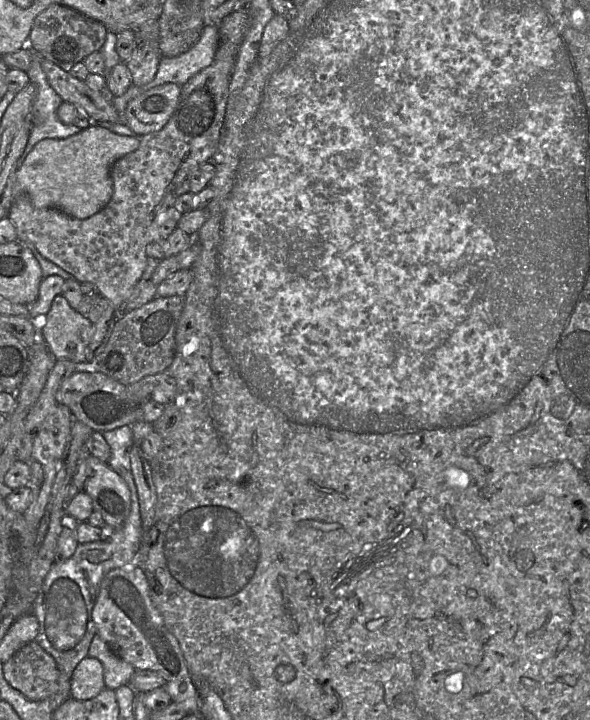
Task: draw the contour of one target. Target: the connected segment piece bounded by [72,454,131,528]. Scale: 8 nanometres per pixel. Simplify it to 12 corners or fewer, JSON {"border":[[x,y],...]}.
{"border":[[89,454],[75,491],[90,496],[107,527],[124,524],[130,490],[108,463]]}

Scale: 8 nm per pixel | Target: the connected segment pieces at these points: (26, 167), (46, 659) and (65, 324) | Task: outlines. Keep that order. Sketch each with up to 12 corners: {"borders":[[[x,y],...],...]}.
{"borders":[[[90,125],[42,140],[14,170],[12,201],[90,218],[112,165],[140,137]],[[35,640],[4,663],[14,689],[32,701],[59,689],[57,664]],[[62,294],[42,328],[56,361],[90,362],[93,324]]]}

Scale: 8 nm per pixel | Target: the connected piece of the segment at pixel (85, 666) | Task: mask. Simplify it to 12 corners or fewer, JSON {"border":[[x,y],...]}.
{"border":[[87,656],[70,680],[71,697],[86,701],[105,689],[100,661]]}

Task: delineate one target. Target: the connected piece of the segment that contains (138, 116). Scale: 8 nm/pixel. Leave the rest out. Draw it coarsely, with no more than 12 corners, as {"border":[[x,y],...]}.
{"border":[[166,83],[131,100],[125,124],[136,136],[158,132],[182,87]]}

